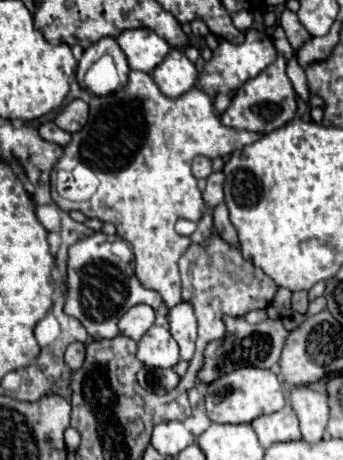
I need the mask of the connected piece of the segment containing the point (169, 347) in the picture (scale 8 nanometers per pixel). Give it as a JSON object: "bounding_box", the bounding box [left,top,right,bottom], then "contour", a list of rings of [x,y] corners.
{"bounding_box":[138,327,180,367],"contour":[[[150,327],[146,335],[138,341],[138,355],[146,367],[174,367],[180,361],[178,343],[172,339],[166,327]]]}

